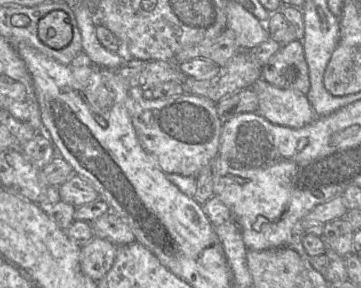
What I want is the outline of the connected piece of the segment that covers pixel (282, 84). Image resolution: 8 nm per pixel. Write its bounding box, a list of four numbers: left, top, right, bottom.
[262,40,310,95]

